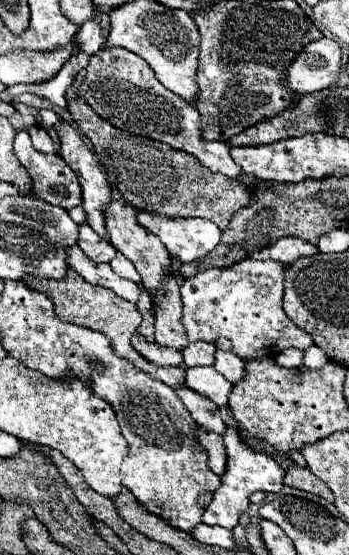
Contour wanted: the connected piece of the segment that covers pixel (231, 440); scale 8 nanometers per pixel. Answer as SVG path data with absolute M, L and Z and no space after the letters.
M226 428L226 432L222 434L222 442L224 442L226 456L228 456L226 472L220 478L222 484L214 492L212 504L206 508L202 522L208 526L222 526L222 528L232 530L238 524L241 513L247 510L247 506L250 504L249 496L252 492L264 490L264 492L275 493L283 488L284 470L278 468L278 464L270 456L264 456L260 452L252 452L240 440L240 434L234 428Z

